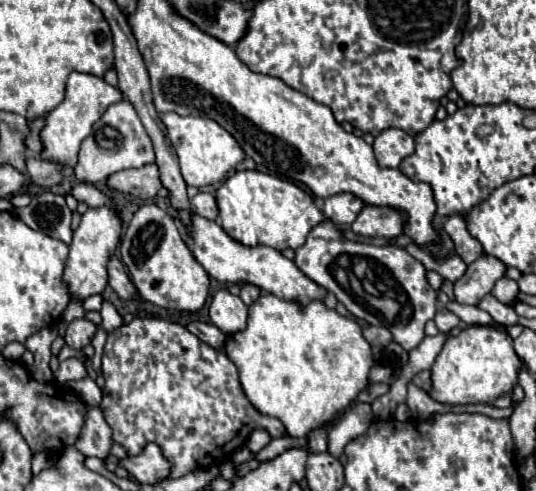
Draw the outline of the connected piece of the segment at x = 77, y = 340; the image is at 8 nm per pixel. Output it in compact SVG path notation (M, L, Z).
M81 318L81 320L73 320L69 326L67 326L67 332L65 332L65 342L69 348L75 348L75 350L81 350L85 348L87 344L91 344L95 332L99 330L97 324Z

